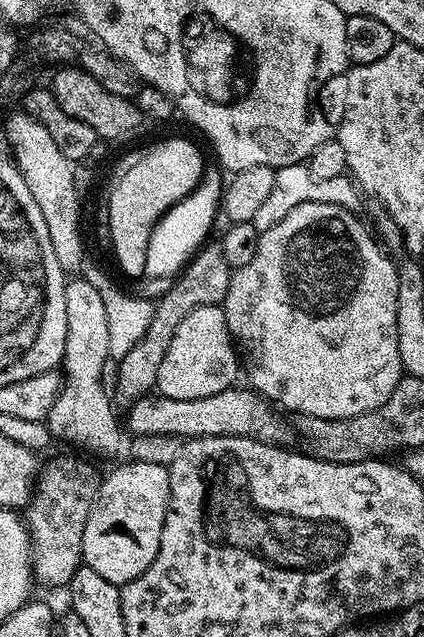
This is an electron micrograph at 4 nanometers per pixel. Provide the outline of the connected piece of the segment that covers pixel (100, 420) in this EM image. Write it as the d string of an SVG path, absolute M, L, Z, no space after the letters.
M69 280L66 291L66 339L62 369L62 384L48 411L46 424L57 442L65 441L68 445L77 445L80 449L93 449L96 453L116 453L120 449L120 429L116 426L116 413L112 410L113 398L104 390L104 364L110 361L110 327L106 327L106 306L102 304L102 295L88 280Z

